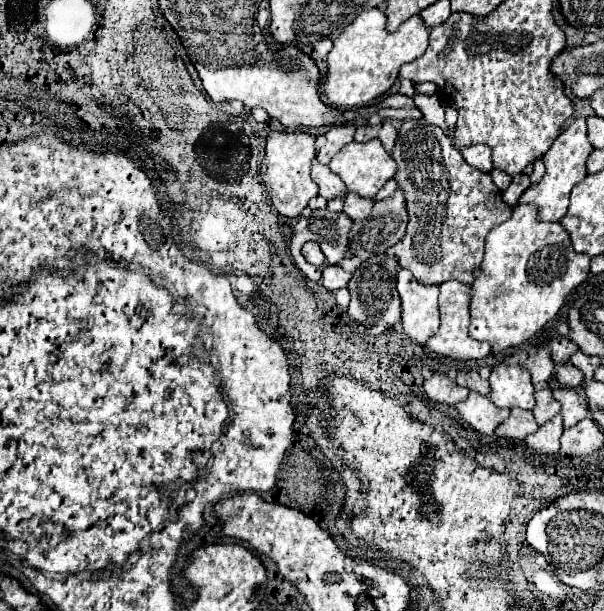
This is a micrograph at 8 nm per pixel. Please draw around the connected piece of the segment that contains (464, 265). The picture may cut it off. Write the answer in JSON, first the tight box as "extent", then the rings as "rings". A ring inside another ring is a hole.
{"extent":[392,118,512,284],"rings":[[[424,118],[402,122],[392,158],[398,164],[394,178],[406,194],[410,214],[406,236],[392,248],[398,264],[408,268],[420,284],[442,284],[450,278],[472,284],[472,270],[484,256],[486,234],[512,216],[492,176],[472,168],[460,150],[452,148],[444,130],[426,124]]]}

